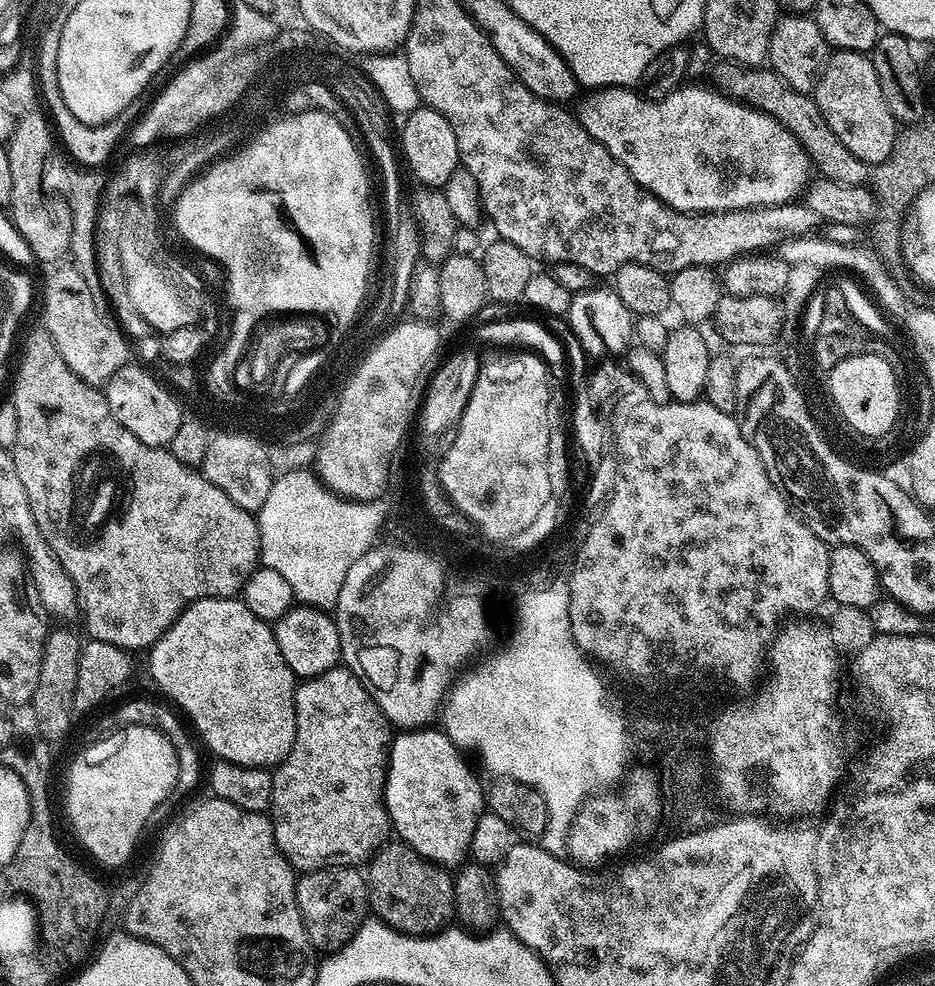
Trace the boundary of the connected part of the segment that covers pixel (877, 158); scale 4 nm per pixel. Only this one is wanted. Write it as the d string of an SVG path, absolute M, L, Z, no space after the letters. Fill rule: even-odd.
M833 51L816 82L814 99L818 110L822 110L822 118L826 118L826 126L838 134L838 142L842 142L842 146L846 146L854 158L862 158L862 162L869 166L881 164L890 158L898 121L886 106L886 98L882 98L882 86L878 82L871 55Z

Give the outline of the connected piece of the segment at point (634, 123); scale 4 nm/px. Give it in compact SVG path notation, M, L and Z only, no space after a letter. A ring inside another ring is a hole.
M628 86L618 88L597 88L587 93L588 97L580 104L580 112L578 111L578 119L580 124L591 136L596 139L599 144L606 146L606 150L610 150L610 154L618 162L622 162L622 166L626 166L626 170L634 177L639 184L645 188L650 194L654 194L662 203L668 205L669 208L678 210L679 212L729 212L730 210L738 210L739 208L761 208L762 206L770 206L771 204L791 204L797 199L796 196L805 189L806 183L809 181L810 161L808 156L796 141L794 136L790 134L790 130L786 130L786 126L782 126L774 118L770 118L764 112L759 112L757 108L750 108L746 104L741 104L719 91L708 88L688 88L689 86L681 86L676 91L671 92L665 100L646 100L639 91L633 90Z

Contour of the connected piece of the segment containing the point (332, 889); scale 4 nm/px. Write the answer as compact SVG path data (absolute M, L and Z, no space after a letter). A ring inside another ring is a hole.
M334 866L304 872L296 882L296 901L306 934L320 954L335 954L345 948L370 912L368 881L359 867Z

